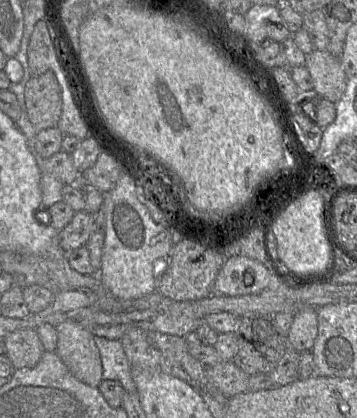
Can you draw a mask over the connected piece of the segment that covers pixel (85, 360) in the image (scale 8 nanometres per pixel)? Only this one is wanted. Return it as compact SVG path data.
M74 320L58 324L56 330L57 355L76 379L98 388L103 369L95 335Z

